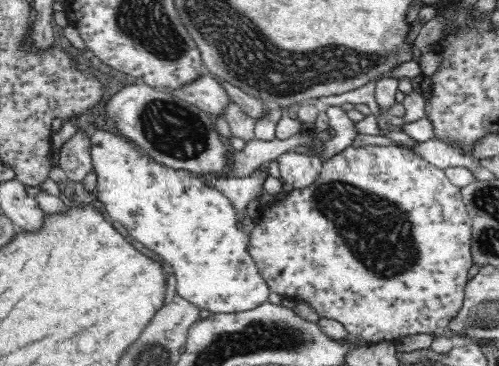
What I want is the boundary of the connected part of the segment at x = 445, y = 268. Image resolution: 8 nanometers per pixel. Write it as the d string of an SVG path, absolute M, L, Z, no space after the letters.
M349 145L335 156L322 161L321 172L311 186L301 190L293 189L289 194L280 194L275 202L261 205L258 211L255 228L250 234L249 253L270 292L308 303L320 317L339 321L350 336L358 337L364 343L398 342L411 334L433 334L437 329L447 329L450 320L458 315L463 305L467 273L473 266L472 221L462 199L461 188L449 180L444 169L426 161L411 148L399 145L353 148Z

